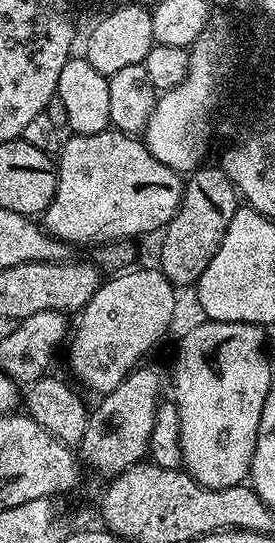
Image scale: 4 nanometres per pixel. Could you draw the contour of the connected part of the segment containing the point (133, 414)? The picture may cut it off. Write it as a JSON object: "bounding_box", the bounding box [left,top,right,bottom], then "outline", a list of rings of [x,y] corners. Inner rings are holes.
{"bounding_box":[79,367,162,479],"outline":[[[138,367],[127,374],[123,383],[104,394],[97,406],[92,406],[87,431],[79,446],[79,457],[105,479],[112,479],[132,465],[140,465],[149,451],[151,431],[155,427],[157,406],[162,400],[161,373],[157,369]]]}

